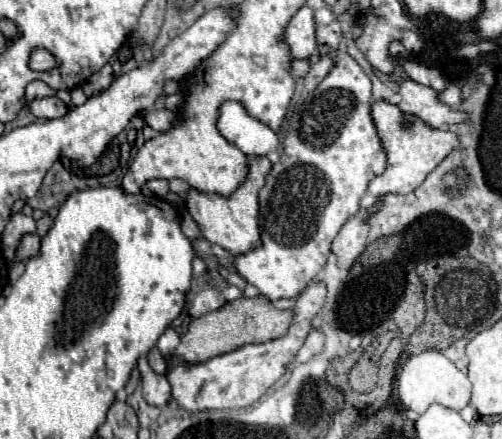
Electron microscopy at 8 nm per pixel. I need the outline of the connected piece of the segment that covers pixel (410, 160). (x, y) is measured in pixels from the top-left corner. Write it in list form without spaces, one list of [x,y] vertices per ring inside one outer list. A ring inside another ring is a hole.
[[[373,102],[371,108],[379,138],[385,146],[387,152],[387,168],[381,176],[371,180],[369,192],[375,196],[385,196],[385,194],[409,194],[413,192],[427,174],[453,150],[457,148],[457,136],[453,132],[445,130],[433,130],[425,126],[417,116],[403,114],[395,104],[389,102]]]

